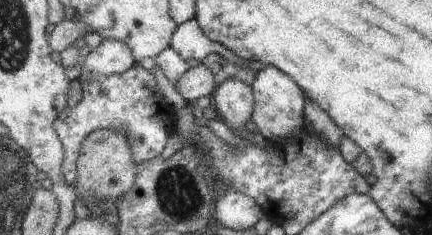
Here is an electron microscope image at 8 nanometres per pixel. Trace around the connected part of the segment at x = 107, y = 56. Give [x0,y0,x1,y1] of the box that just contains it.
[82,39,138,87]

